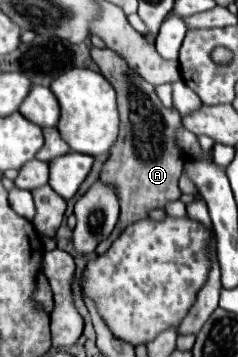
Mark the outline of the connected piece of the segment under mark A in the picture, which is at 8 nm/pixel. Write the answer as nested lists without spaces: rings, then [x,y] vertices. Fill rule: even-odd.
[[[92,48],[92,60],[98,64],[102,76],[116,90],[116,104],[118,104],[118,114],[120,114],[120,134],[118,134],[118,140],[110,148],[110,156],[104,162],[102,172],[100,172],[102,182],[116,184],[116,190],[118,190],[118,196],[120,196],[120,218],[118,218],[118,224],[116,224],[114,232],[110,234],[112,240],[116,240],[116,236],[126,226],[130,226],[132,222],[136,222],[140,218],[146,218],[150,210],[164,208],[166,202],[180,198],[178,178],[180,178],[182,166],[184,166],[184,152],[180,150],[180,146],[176,142],[176,132],[180,130],[180,114],[174,108],[164,108],[160,98],[154,92],[154,86],[148,84],[144,78],[140,78],[136,72],[132,72],[128,68],[128,64],[116,52]]]

